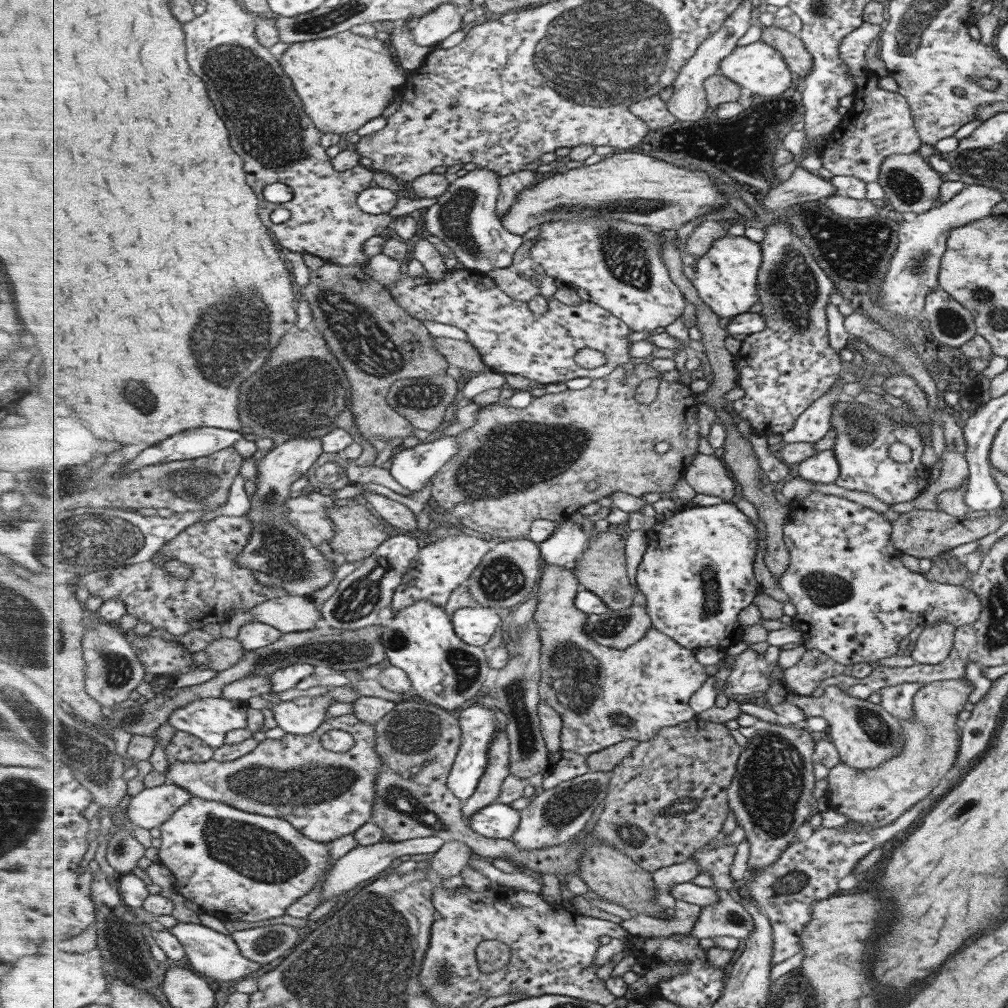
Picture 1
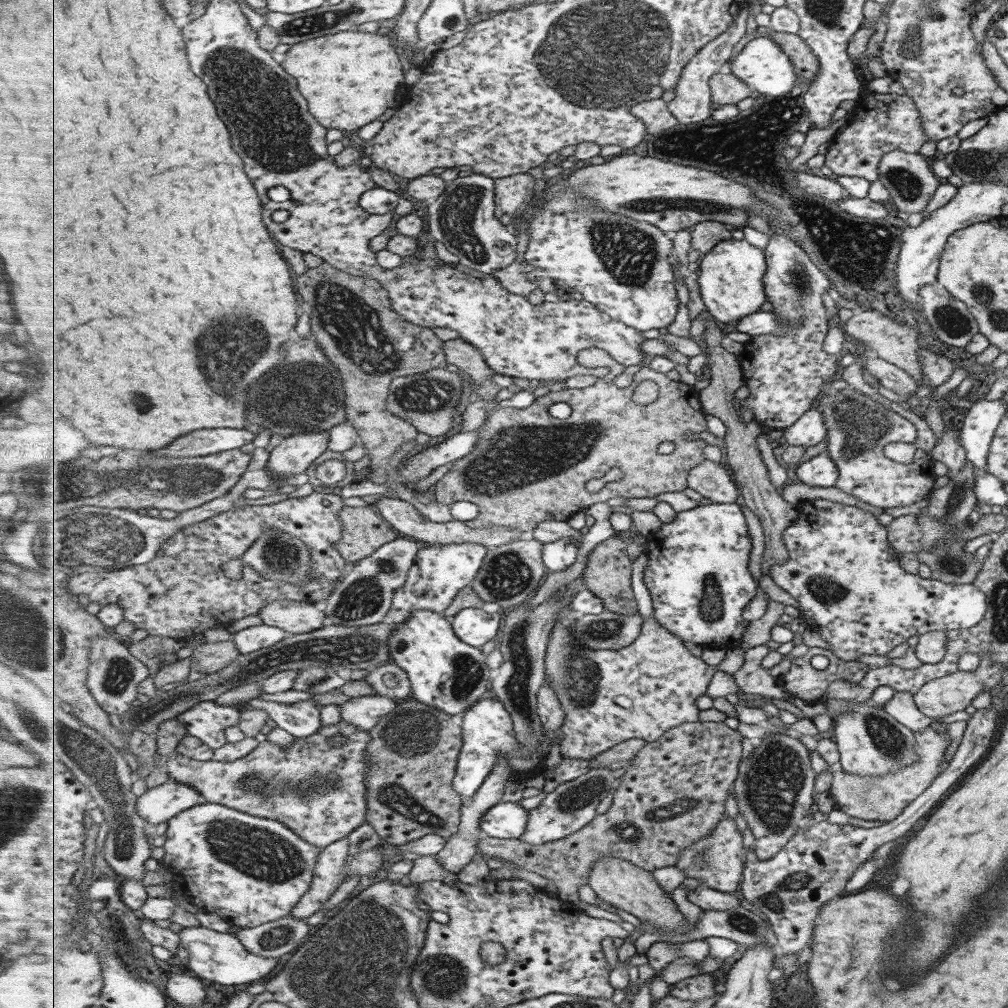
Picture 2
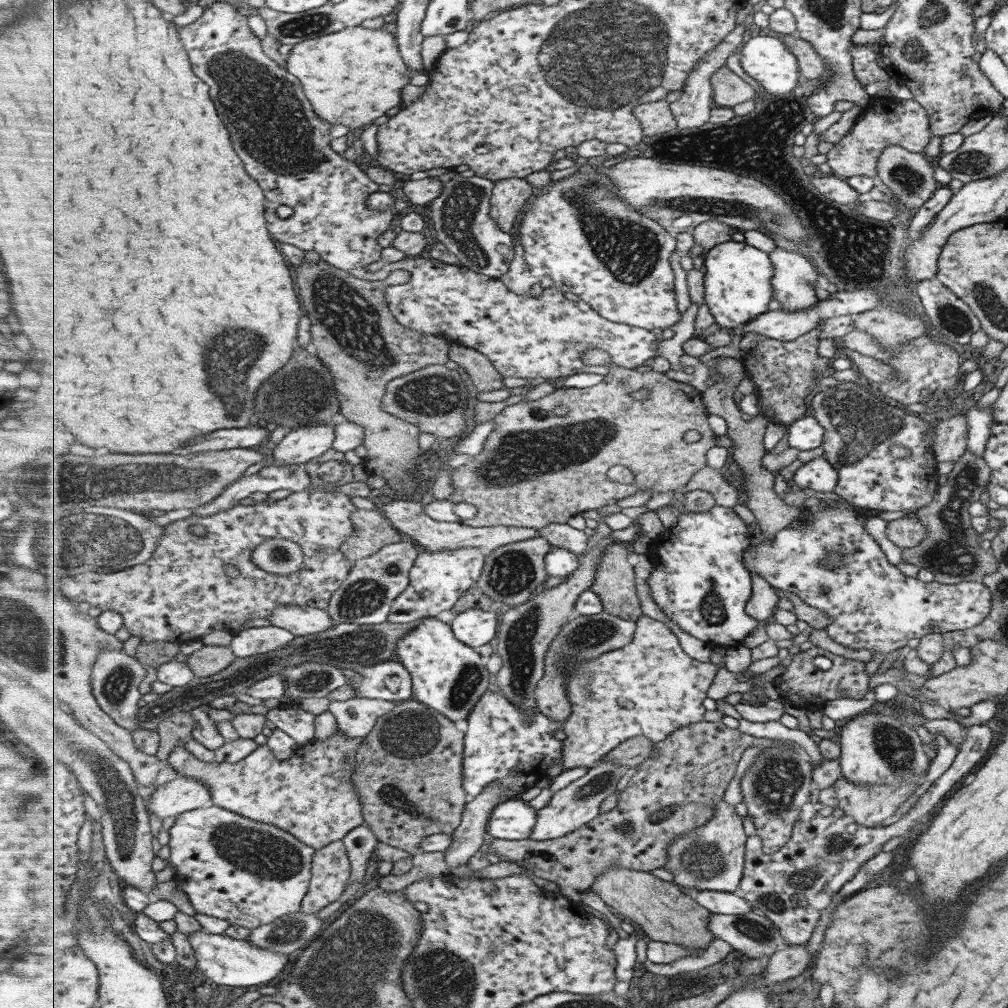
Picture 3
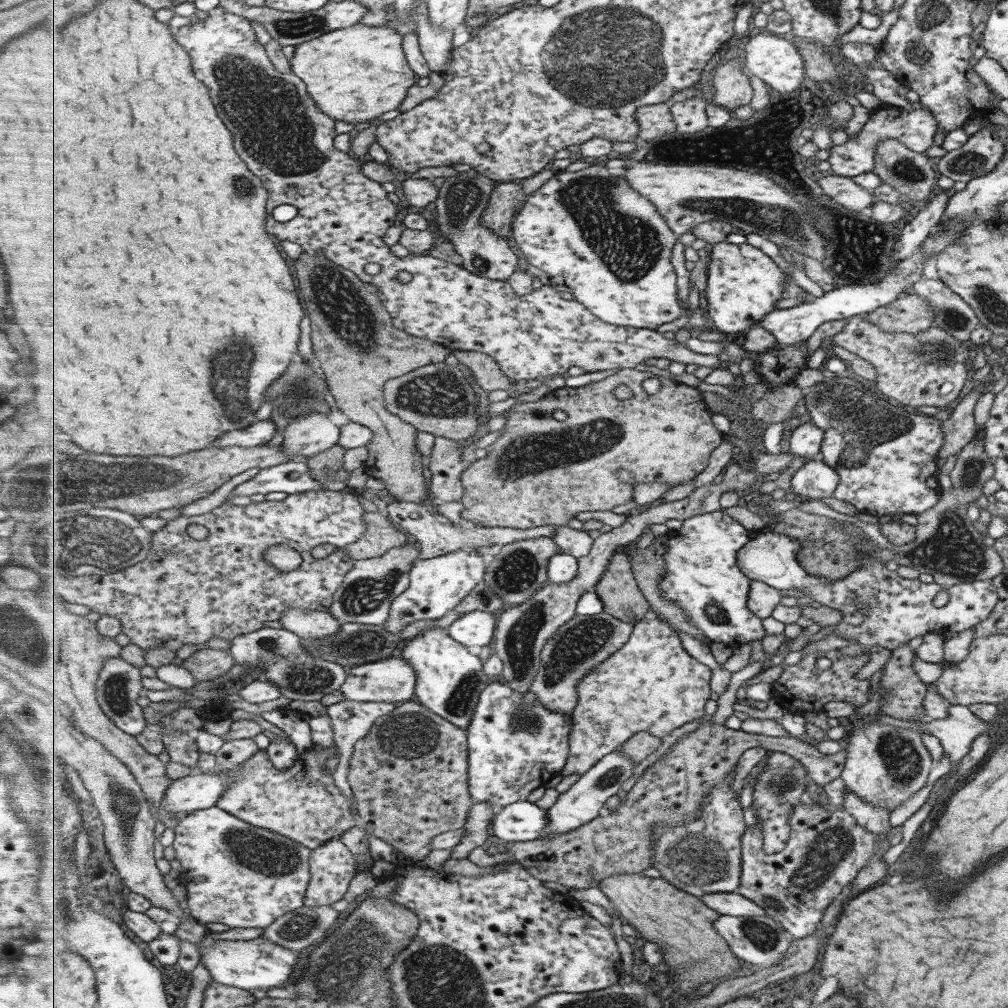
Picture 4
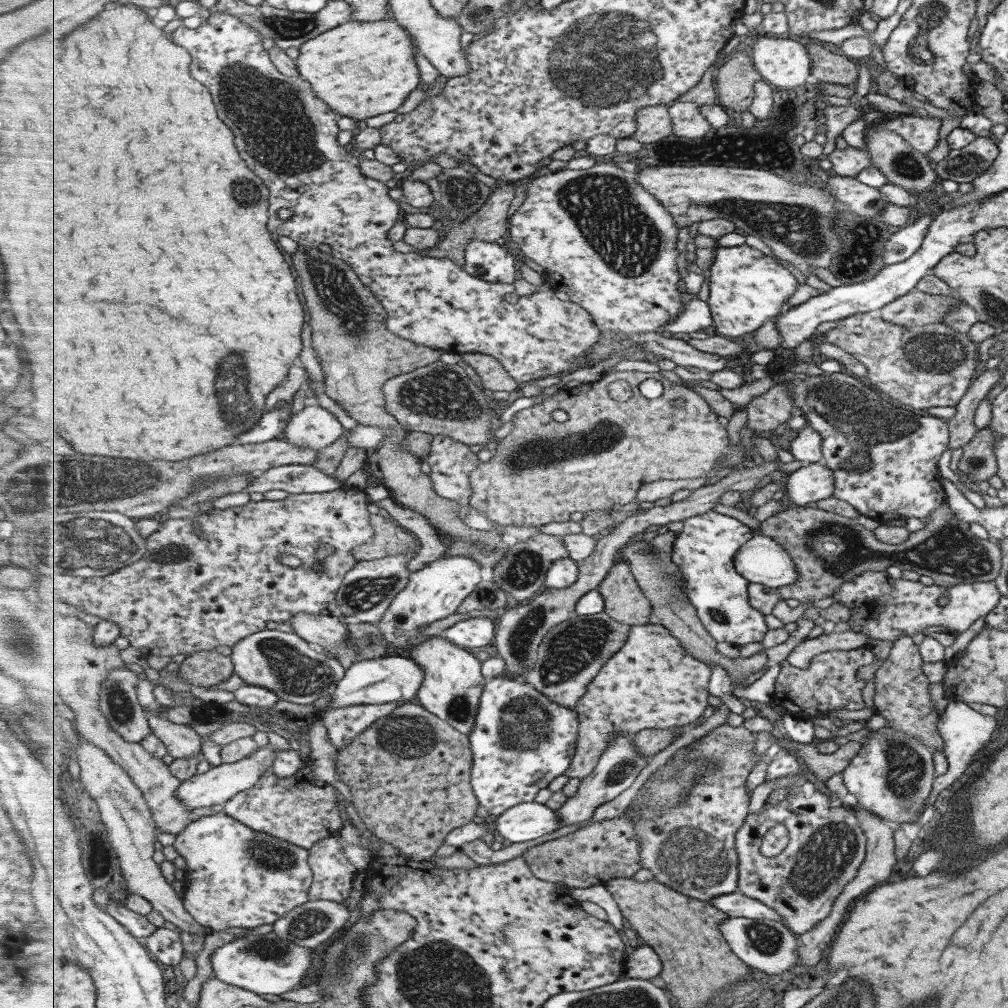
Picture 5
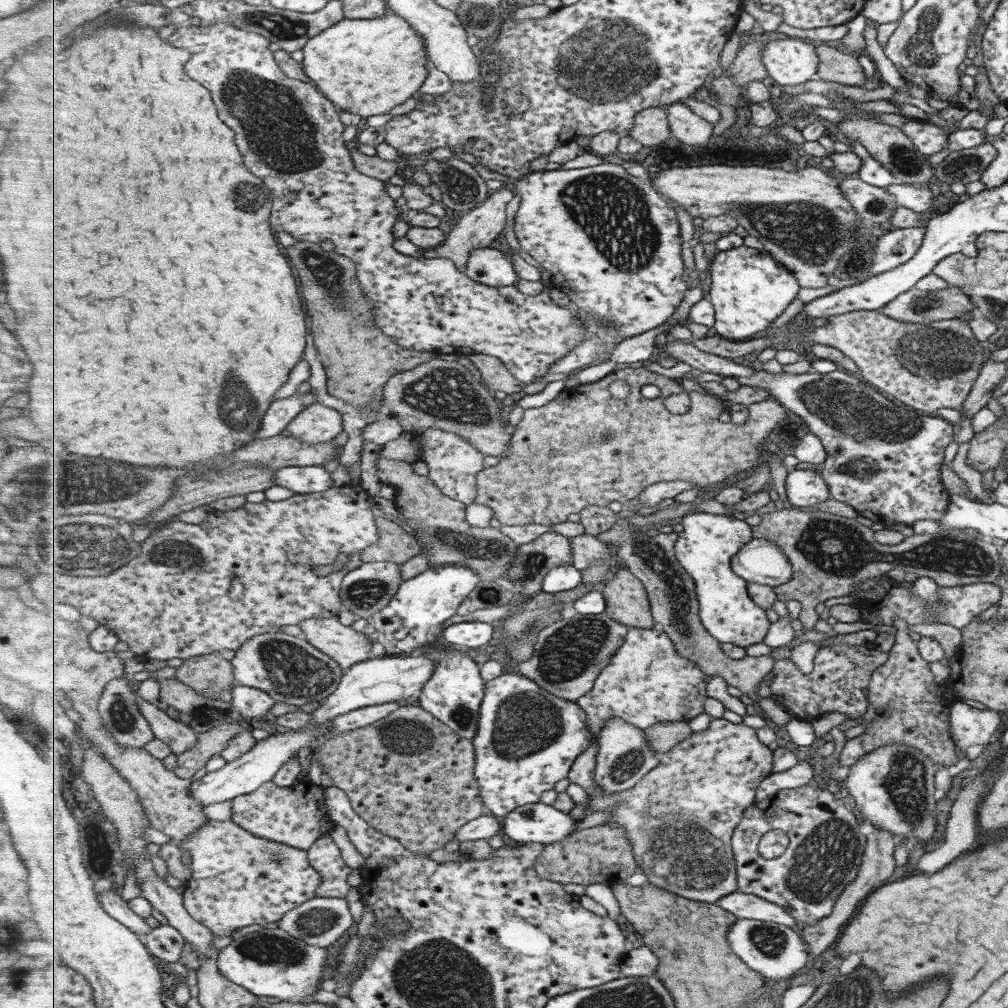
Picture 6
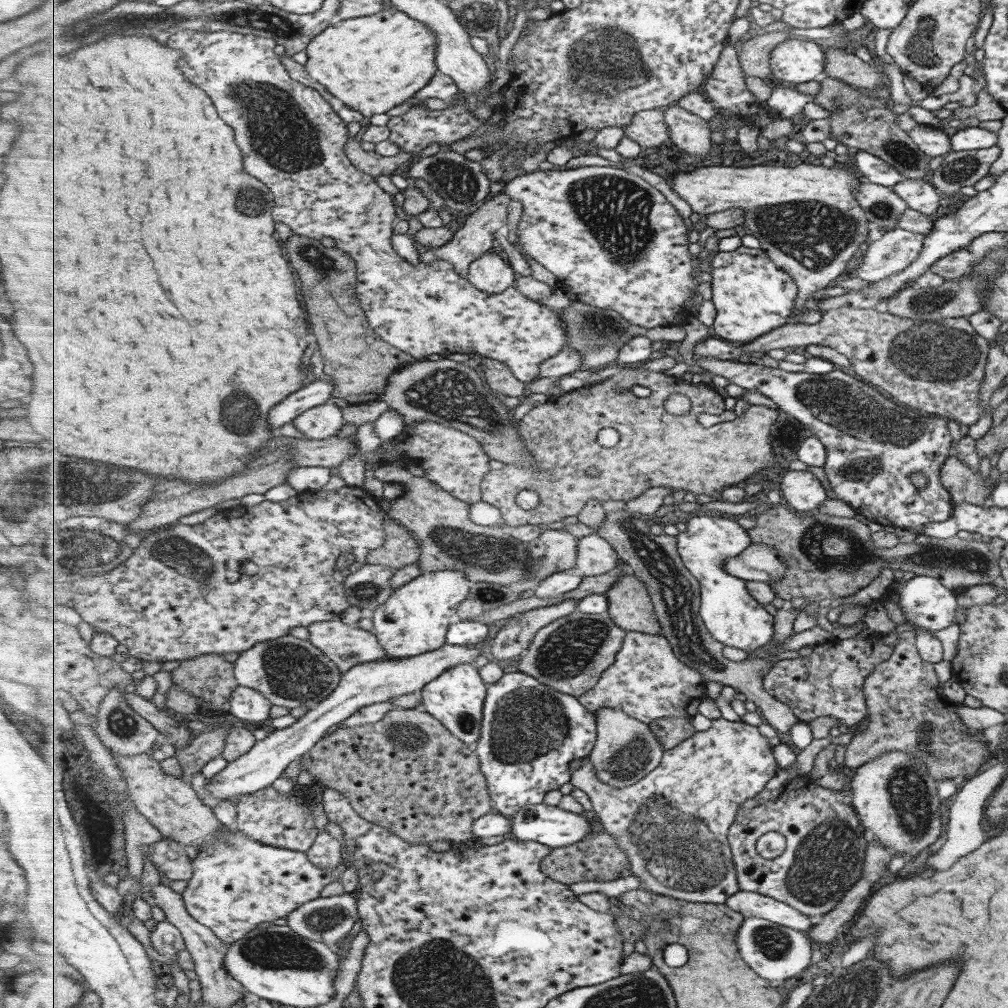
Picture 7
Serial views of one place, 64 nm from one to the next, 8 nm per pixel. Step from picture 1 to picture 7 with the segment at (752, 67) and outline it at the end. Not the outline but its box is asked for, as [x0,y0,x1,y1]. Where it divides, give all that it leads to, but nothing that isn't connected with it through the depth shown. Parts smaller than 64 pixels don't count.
[770,36,825,84]

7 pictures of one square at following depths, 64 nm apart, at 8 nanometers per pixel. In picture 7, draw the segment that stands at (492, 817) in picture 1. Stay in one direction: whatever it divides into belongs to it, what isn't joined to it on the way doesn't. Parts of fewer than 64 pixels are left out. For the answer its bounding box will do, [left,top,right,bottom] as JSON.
[512,804,596,847]

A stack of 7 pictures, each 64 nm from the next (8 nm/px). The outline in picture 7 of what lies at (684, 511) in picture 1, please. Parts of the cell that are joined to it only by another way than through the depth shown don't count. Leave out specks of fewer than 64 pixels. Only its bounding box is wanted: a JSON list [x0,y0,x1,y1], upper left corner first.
[678,514,777,653]

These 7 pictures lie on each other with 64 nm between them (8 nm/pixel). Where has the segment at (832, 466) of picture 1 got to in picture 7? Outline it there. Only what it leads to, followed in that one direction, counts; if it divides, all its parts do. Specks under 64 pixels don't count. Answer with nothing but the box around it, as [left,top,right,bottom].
[781,471,825,510]

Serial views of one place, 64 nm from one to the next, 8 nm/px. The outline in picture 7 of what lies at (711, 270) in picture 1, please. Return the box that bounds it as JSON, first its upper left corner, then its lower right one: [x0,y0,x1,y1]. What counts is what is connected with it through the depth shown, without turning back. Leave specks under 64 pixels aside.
[712,245,799,345]

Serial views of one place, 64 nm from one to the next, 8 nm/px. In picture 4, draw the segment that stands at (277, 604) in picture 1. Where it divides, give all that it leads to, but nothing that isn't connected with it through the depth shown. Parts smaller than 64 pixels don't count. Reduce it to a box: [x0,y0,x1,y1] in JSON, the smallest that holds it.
[280,609,342,639]

